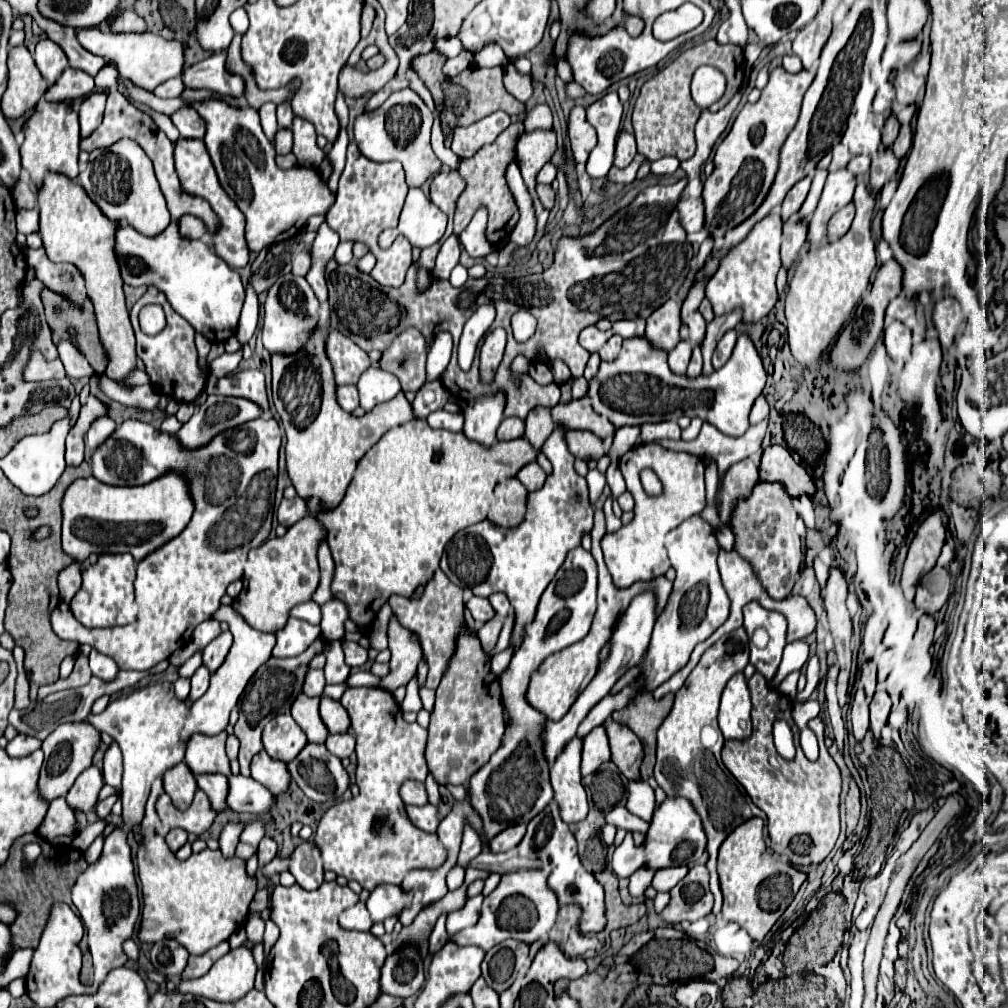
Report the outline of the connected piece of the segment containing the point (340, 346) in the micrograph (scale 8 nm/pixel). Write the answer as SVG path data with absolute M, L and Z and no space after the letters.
M330 331L326 337L328 361L334 369L336 385L354 385L358 377L370 367L368 355L340 331Z

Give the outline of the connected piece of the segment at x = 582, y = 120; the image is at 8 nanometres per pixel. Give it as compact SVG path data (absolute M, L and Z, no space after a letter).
M580 105L572 107L572 111L570 111L568 135L570 135L570 143L572 143L572 153L574 153L576 165L584 165L589 153L594 148L596 137L594 137L594 129L586 121L584 107L580 107Z

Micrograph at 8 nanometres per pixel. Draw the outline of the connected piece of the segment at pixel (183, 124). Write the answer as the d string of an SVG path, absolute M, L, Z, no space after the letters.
M184 107L180 111L174 111L170 115L172 123L176 125L176 129L180 131L180 137L184 139L202 139L204 137L204 121L202 117L196 113L194 107Z

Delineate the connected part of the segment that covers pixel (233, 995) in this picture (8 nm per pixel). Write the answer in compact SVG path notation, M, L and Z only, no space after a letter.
M242 945L218 959L204 977L192 981L174 977L172 981L180 993L194 993L214 1001L234 1001L254 989L254 975L256 963L252 949L248 945Z

